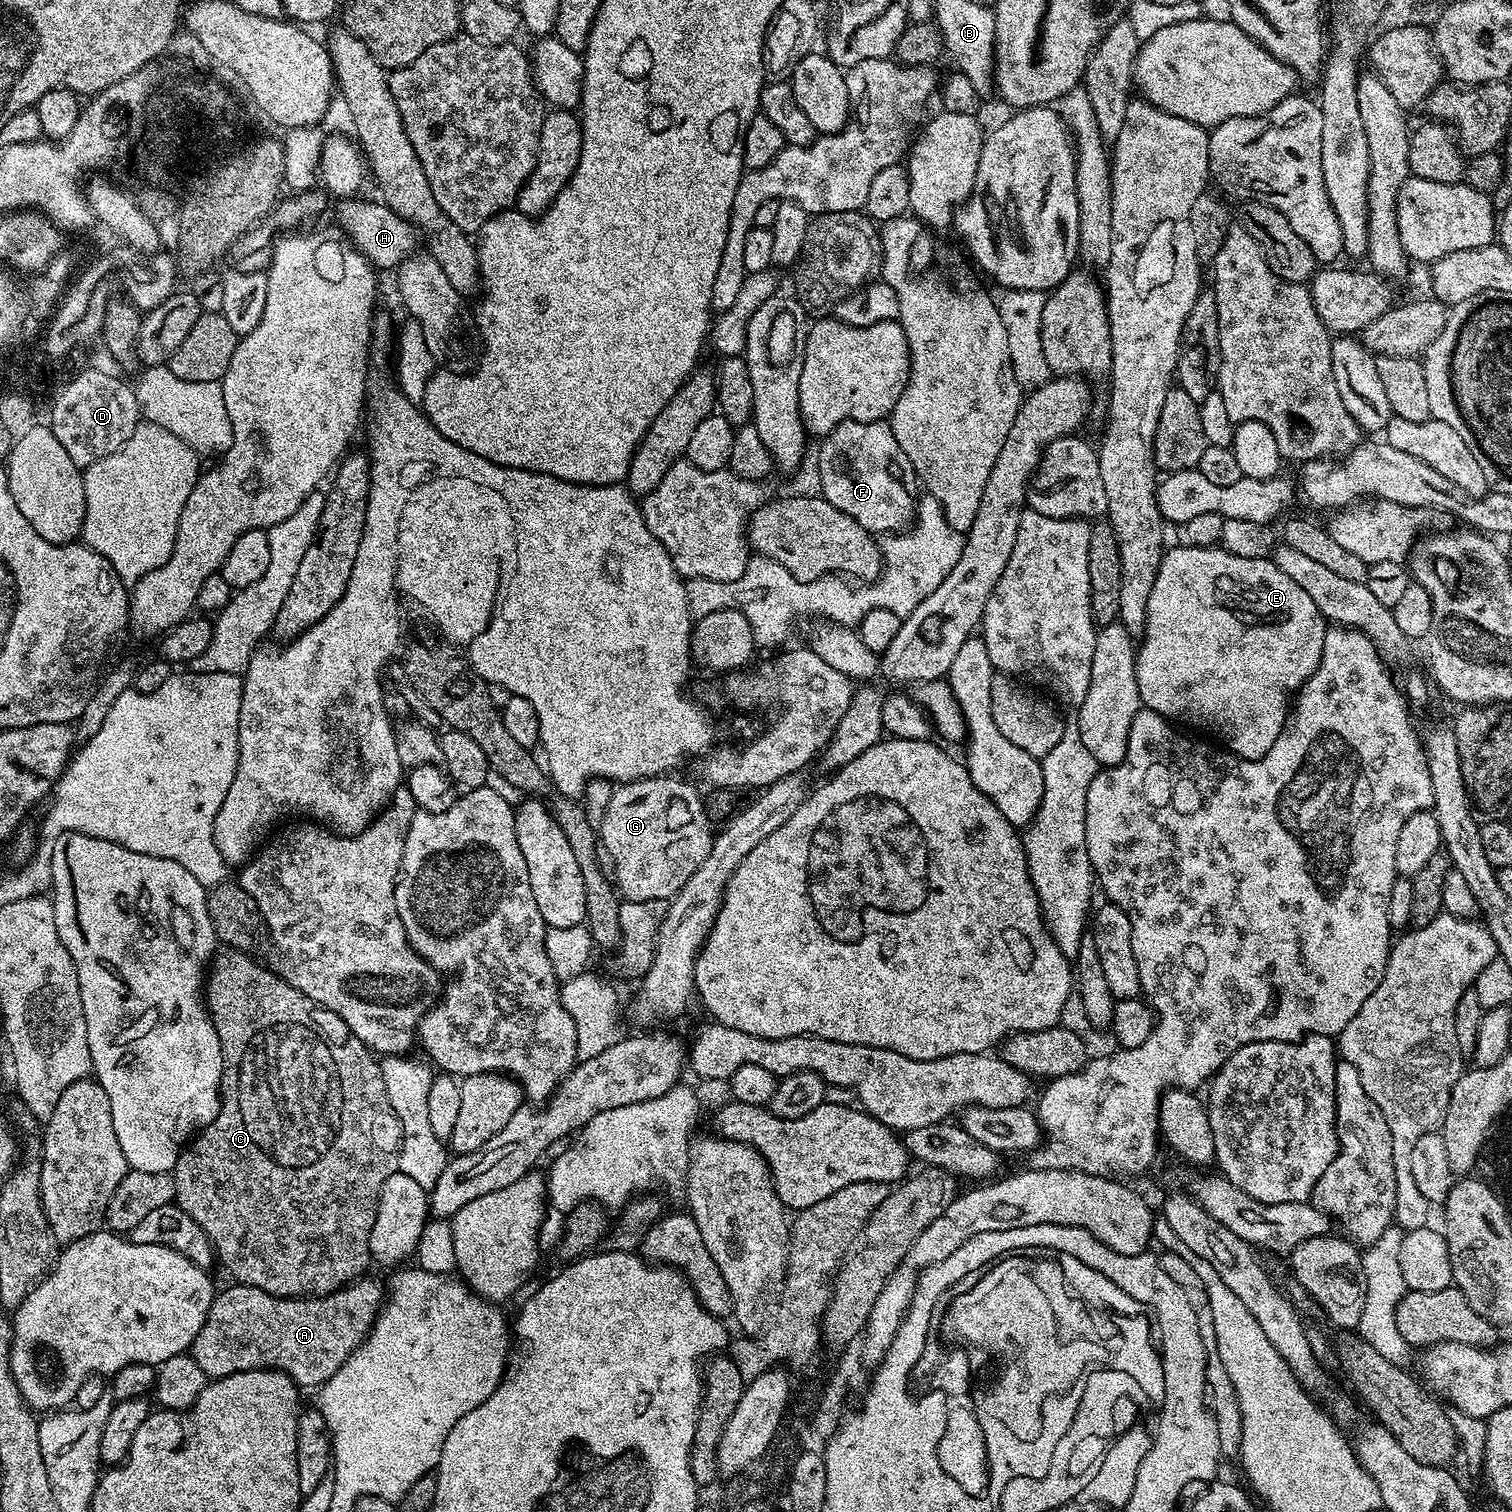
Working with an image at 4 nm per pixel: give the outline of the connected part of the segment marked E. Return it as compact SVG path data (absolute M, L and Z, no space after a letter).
M1172 546L1165 551L1162 566L1158 568L1158 578L1154 580L1154 590L1150 590L1150 602L1146 608L1146 626L1144 634L1136 650L1136 677L1138 678L1138 694L1140 703L1145 708L1154 710L1158 714L1168 717L1173 722L1179 720L1197 720L1210 728L1216 724L1216 732L1225 749L1233 756L1242 760L1257 760L1278 742L1278 734L1282 734L1284 724L1288 721L1290 705L1300 691L1301 686L1318 670L1318 662L1322 658L1322 642L1326 631L1324 616L1314 606L1310 594L1298 586L1282 570L1278 570L1275 559L1272 558L1238 558L1238 554L1230 554L1224 548L1184 548Z

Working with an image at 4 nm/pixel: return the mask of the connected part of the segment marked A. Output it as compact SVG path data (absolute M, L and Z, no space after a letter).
M357 1278L344 1285L338 1292L331 1292L325 1296L275 1296L274 1294L266 1294L266 1290L258 1290L249 1284L239 1282L229 1283L229 1288L224 1288L215 1293L212 1297L212 1305L206 1314L206 1322L202 1326L202 1330L198 1330L198 1338L194 1338L190 1354L194 1358L194 1362L198 1362L198 1366L202 1366L202 1370L209 1378L219 1378L221 1376L229 1376L230 1374L238 1374L246 1370L254 1370L255 1368L275 1368L277 1372L284 1372L293 1380L293 1382L301 1389L311 1390L319 1389L321 1384L325 1384L340 1367L346 1362L346 1358L350 1358L353 1350L367 1338L368 1332L372 1328L376 1316L379 1314L381 1307L386 1299L386 1288L383 1283L379 1284L376 1280L368 1280L369 1278Z

